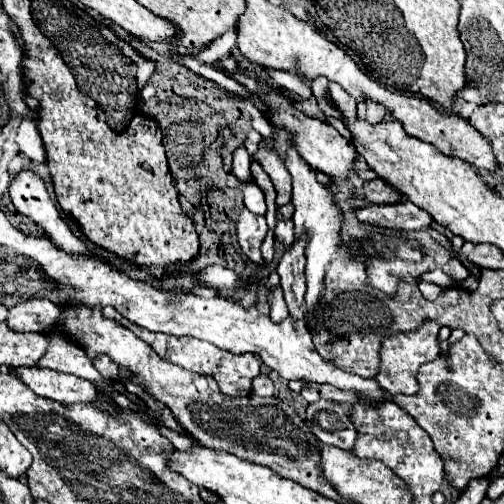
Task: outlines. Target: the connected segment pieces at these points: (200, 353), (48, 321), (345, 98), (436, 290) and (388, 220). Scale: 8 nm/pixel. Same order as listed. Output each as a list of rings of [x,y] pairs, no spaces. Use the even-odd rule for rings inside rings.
[[[112,306],[103,308],[103,315],[108,319],[122,323],[124,327],[128,327],[130,331],[134,331],[142,341],[146,341],[162,359],[168,359],[176,365],[180,365],[182,369],[194,371],[194,373],[202,373],[202,375],[210,375],[216,379],[220,391],[224,395],[230,397],[244,397],[250,395],[252,391],[252,379],[260,373],[260,361],[258,357],[254,357],[252,353],[242,353],[242,355],[234,355],[228,351],[218,349],[212,343],[204,343],[200,339],[190,339],[190,337],[174,337],[174,335],[164,335],[164,333],[152,333],[152,331],[142,331],[138,325],[130,323],[126,318],[122,317]]]
[[[30,299],[10,307],[6,323],[12,331],[48,333],[48,329],[54,329],[58,313],[60,309],[50,299]]]
[[[330,81],[328,89],[330,89],[330,95],[334,97],[334,101],[338,101],[340,111],[344,111],[344,115],[348,115],[348,117],[352,119],[352,117],[356,115],[356,99],[350,97],[350,95],[342,89],[342,85],[338,85],[338,83],[332,83],[332,81]]]
[[[420,281],[420,283],[418,283],[418,289],[420,289],[420,293],[424,295],[424,299],[428,299],[428,301],[436,299],[436,297],[440,295],[440,291],[442,291],[442,287],[438,287],[438,285],[434,285],[434,283],[426,283],[426,281]]]
[[[408,199],[394,205],[366,205],[358,211],[358,219],[390,229],[426,229],[432,223],[432,217]]]

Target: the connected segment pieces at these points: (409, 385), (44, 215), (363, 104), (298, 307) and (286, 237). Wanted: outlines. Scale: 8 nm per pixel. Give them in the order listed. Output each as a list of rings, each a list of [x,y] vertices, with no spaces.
[[[424,321],[414,331],[386,337],[380,347],[380,367],[378,367],[378,375],[376,375],[376,381],[380,383],[380,387],[386,389],[390,395],[398,395],[398,393],[414,395],[418,391],[416,373],[418,373],[420,365],[436,359],[440,353],[438,331],[440,331],[440,325],[436,325],[434,321]]]
[[[30,171],[20,173],[10,185],[10,197],[16,211],[36,221],[40,229],[64,251],[72,255],[90,255],[84,241],[76,239],[68,225],[64,223],[64,219],[60,217],[40,177],[36,177]]]
[[[358,101],[358,113],[360,113],[360,119],[372,121],[372,123],[380,123],[386,119],[384,105],[376,101]]]
[[[296,241],[280,259],[278,263],[278,275],[280,285],[284,289],[284,297],[288,303],[288,311],[294,319],[304,319],[304,293],[306,293],[306,281],[304,281],[304,241]]]
[[[278,221],[276,229],[274,229],[274,239],[284,243],[284,245],[292,245],[294,243],[294,223],[288,221]]]

